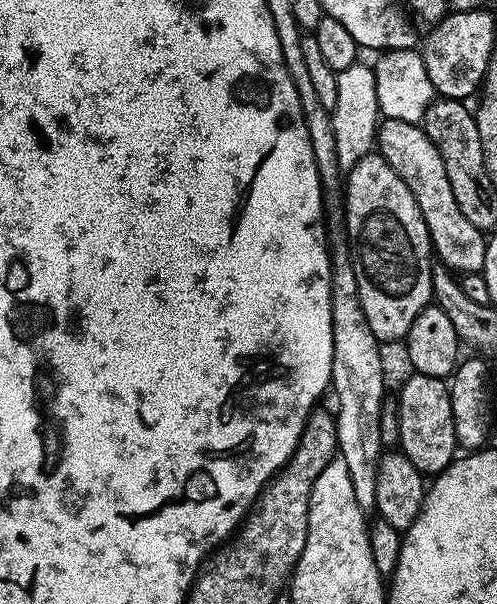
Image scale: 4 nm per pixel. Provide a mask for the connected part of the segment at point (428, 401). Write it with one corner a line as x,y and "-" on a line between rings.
408,373
403,387
397,391
399,399
398,449
425,476
440,474
457,457
455,421
453,420
452,391
442,378

